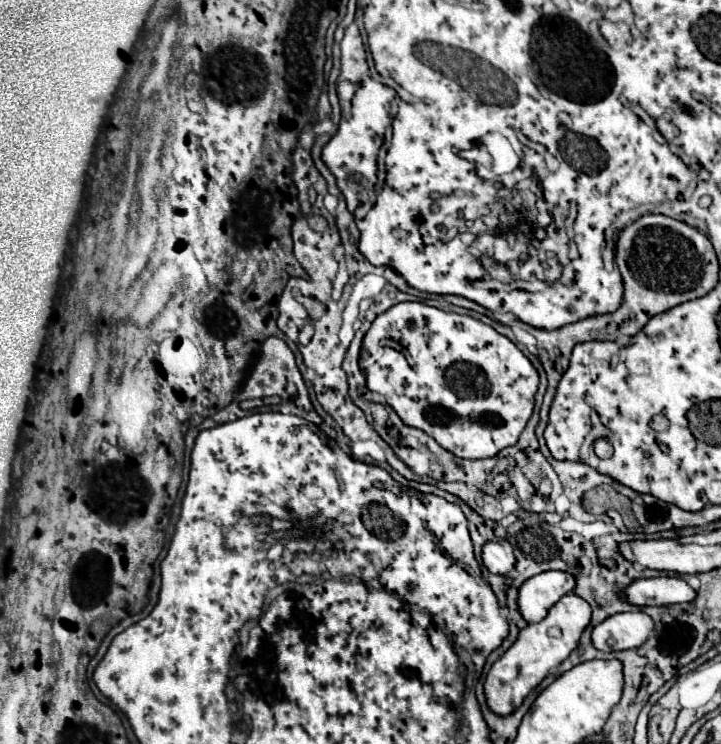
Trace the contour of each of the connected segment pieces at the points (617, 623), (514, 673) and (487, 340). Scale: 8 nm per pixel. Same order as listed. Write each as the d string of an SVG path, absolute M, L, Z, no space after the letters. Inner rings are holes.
M643 611L631 613L615 613L607 617L603 623L593 627L591 641L599 651L623 651L631 647L639 647L647 641L653 631L653 621ZM611 641L611 647L609 647Z
M567 593L549 609L543 621L527 625L519 633L517 641L509 647L509 651L493 663L487 675L483 689L489 709L499 717L511 715L523 703L523 699L551 673L551 669L559 667L561 661L569 657L569 653L577 647L583 629L589 625L589 619L591 619L589 603L577 597L575 593Z
M421 301L397 303L381 313L363 339L359 363L365 367L367 387L373 393L381 393L405 425L423 429L441 447L465 459L495 457L501 449L515 445L533 413L539 385L533 363L491 325L469 315L441 311Z

